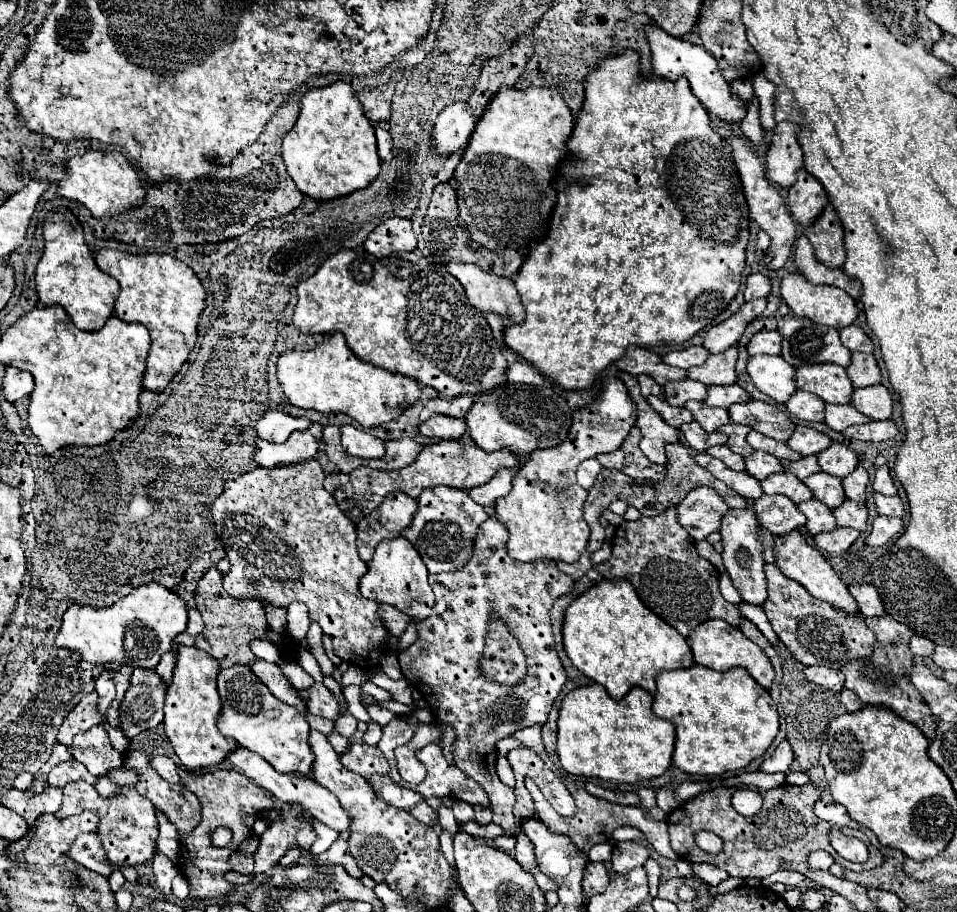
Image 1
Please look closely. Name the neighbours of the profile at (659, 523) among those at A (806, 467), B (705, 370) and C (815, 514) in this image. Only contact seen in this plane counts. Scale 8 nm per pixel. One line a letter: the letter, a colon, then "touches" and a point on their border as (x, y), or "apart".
A: apart
B: apart
C: apart

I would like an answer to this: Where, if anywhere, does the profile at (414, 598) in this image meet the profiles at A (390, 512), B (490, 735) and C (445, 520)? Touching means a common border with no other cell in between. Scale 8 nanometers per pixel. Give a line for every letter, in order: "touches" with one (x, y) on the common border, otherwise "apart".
A: touches (379, 542)
B: touches (434, 597)
C: touches (418, 553)

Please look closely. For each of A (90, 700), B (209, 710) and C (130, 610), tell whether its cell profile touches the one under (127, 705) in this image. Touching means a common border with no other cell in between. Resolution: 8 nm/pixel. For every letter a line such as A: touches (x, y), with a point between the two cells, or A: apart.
A: apart
B: touches (163, 703)
C: touches (142, 668)

